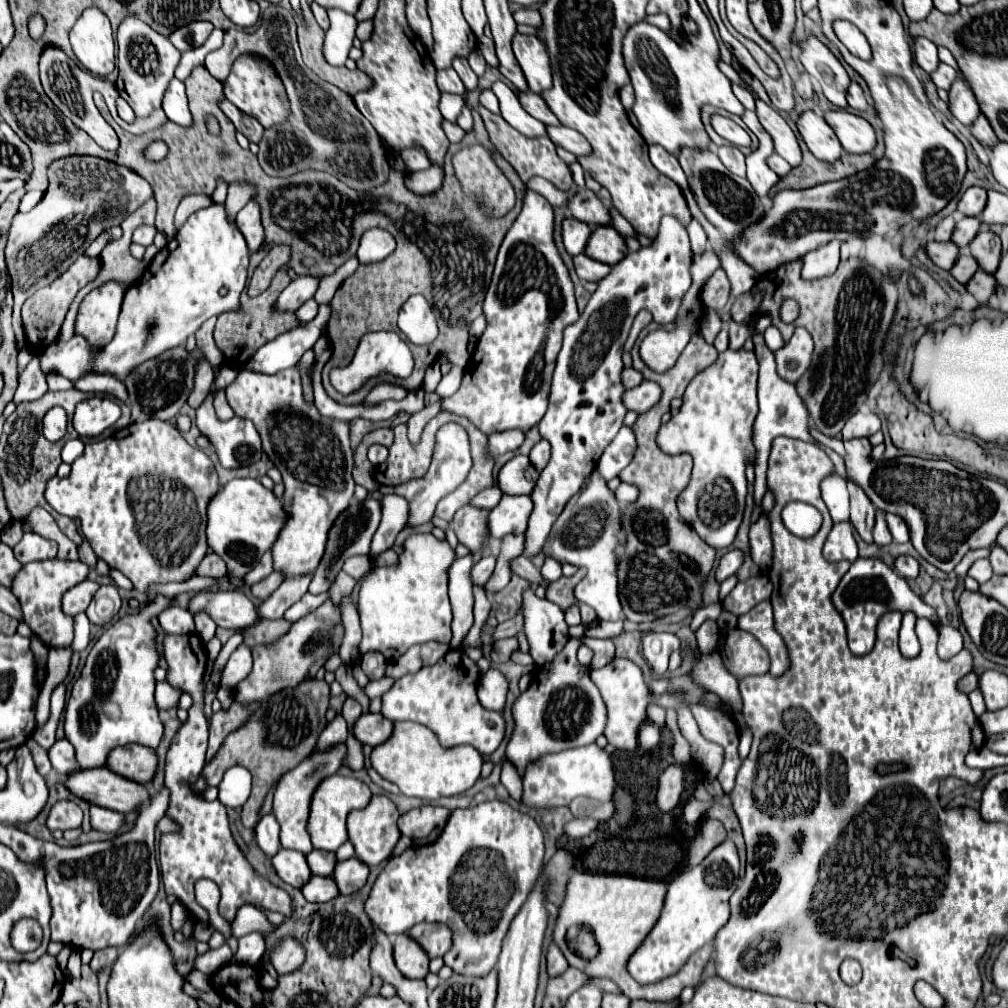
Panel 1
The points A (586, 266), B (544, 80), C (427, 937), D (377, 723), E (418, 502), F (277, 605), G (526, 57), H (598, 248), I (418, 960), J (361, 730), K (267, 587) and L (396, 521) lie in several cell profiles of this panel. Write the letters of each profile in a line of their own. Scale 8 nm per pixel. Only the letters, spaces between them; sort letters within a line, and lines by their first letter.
A
B G
C
D J
E
F
H
I
K
L

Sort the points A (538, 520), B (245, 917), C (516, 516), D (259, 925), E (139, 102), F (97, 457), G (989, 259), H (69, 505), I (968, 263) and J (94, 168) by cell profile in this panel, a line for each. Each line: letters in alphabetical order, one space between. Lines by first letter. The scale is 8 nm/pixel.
A
B D
C
E
F H
G
I
J

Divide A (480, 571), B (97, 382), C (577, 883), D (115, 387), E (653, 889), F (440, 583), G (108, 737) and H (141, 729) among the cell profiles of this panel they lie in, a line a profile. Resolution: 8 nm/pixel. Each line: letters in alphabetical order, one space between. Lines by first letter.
A
B D
C E
F
G H

